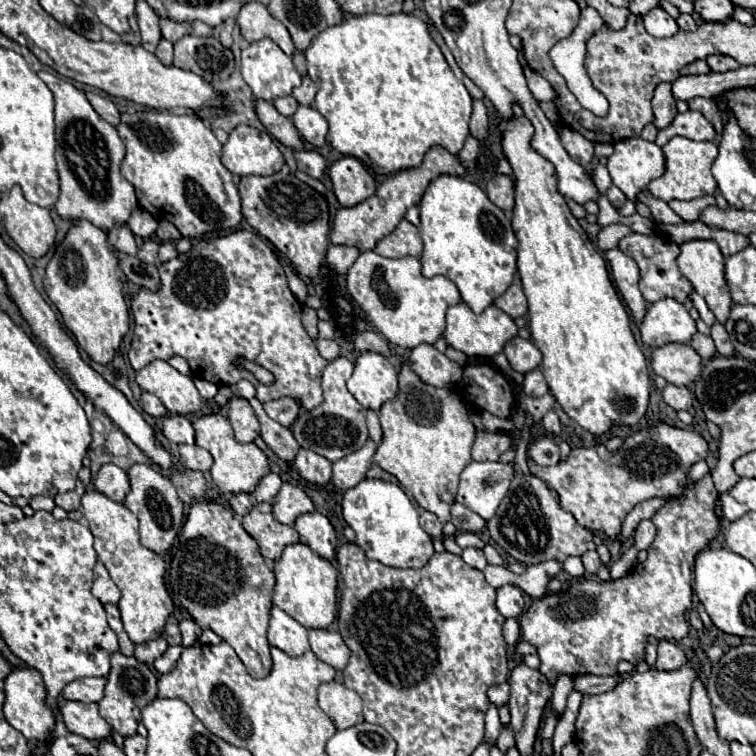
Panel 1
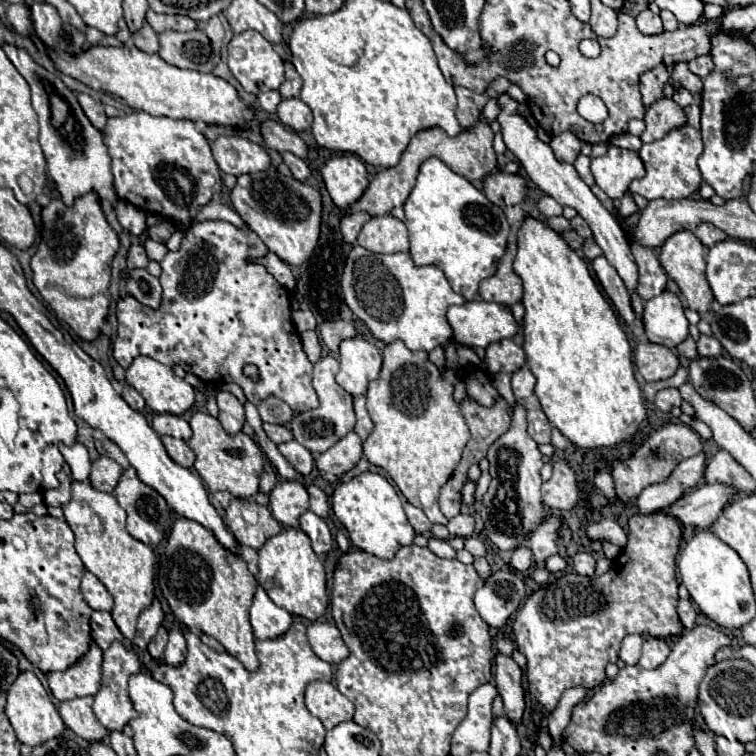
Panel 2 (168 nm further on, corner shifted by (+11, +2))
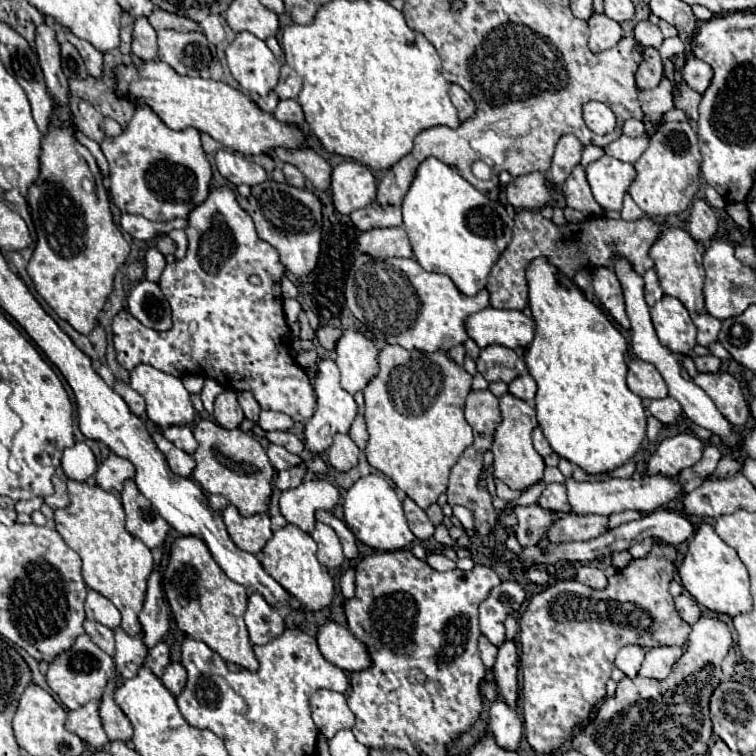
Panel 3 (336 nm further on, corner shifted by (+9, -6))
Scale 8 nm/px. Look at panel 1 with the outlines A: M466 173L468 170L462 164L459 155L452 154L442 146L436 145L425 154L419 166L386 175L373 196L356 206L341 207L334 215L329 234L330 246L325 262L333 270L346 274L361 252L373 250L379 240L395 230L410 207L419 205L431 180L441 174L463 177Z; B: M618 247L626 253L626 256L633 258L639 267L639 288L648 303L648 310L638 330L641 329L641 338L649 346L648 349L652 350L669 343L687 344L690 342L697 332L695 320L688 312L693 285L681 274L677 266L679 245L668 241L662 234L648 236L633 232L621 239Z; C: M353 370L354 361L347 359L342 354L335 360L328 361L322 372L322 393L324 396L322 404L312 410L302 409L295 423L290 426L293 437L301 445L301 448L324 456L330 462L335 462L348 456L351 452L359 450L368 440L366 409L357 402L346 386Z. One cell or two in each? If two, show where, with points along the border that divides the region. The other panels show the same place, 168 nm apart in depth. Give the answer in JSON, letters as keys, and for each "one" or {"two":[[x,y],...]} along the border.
{"A":{"two":[[330,243],[355,245],[361,251]]},"B":{"two":[[688,304],[672,297],[665,297],[648,305]]},"C":"one"}

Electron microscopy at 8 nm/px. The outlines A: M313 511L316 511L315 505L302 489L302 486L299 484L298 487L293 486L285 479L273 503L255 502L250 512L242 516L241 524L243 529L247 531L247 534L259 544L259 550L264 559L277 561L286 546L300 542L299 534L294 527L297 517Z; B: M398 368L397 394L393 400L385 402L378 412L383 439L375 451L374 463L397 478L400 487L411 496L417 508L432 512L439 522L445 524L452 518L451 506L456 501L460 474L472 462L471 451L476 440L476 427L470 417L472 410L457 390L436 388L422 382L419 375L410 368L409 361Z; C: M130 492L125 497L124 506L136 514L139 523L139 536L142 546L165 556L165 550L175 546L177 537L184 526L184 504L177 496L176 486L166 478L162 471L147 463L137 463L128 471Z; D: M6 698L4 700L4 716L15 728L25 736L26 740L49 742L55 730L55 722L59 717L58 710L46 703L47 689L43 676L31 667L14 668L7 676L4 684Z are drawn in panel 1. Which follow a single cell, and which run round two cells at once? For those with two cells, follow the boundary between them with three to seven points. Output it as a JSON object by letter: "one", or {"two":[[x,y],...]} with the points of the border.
{"A":{"two":[[272,504],[272,514],[280,522],[293,526]]},"B":"one","C":"one","D":"one"}

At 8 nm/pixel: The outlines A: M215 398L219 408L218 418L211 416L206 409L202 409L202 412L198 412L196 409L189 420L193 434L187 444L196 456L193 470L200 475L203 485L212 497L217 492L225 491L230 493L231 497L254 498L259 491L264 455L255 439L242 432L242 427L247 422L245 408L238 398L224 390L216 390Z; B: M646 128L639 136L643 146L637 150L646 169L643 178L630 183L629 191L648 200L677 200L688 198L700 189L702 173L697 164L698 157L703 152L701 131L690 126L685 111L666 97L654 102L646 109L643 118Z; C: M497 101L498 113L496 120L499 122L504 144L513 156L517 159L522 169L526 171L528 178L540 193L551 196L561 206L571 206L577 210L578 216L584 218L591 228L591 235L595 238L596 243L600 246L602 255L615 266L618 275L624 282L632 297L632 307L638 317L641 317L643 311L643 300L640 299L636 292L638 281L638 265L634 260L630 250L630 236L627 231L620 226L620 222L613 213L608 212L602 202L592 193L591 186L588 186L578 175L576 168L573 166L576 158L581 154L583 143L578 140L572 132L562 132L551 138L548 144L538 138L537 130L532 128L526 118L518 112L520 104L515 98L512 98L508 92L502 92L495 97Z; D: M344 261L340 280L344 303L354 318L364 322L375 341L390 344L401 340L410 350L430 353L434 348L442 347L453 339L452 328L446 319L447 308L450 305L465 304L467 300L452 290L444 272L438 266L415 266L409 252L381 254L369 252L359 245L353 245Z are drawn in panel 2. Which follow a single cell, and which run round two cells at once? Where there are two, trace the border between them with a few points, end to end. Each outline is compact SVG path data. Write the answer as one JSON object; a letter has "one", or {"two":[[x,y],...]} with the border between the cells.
{"A":{"two":[[217,418],[221,426],[230,435],[241,432]]},"B":{"two":[[687,123],[671,129],[661,138],[643,143]]},"C":{"two":[[549,144],[558,159],[572,163]]},"D":"one"}

